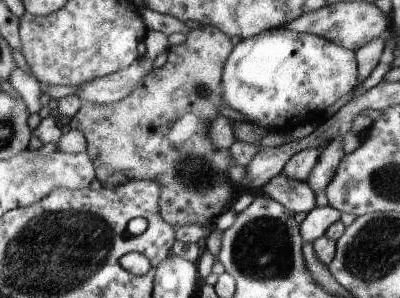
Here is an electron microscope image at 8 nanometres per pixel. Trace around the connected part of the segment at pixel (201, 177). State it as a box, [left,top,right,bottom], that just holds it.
[68,24,235,227]

